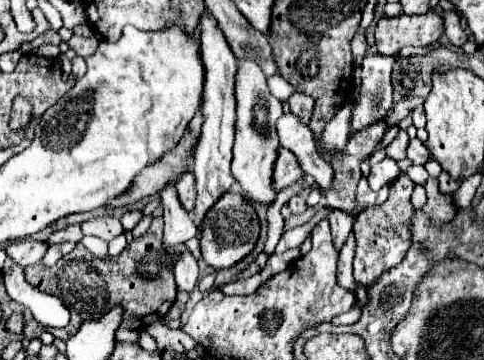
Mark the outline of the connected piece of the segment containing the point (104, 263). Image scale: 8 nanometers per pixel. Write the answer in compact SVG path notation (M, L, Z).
M163 217L154 218L146 236L132 240L132 244L126 246L124 252L114 260L110 260L110 258L100 260L94 254L90 254L84 248L84 244L76 244L76 248L70 254L66 254L54 268L46 268L42 264L26 268L26 280L30 284L34 284L38 290L60 298L72 314L70 324L66 328L54 330L56 338L66 342L72 334L78 332L78 328L80 328L80 324L84 324L84 320L98 320L104 312L110 312L114 306L120 306L124 310L120 324L124 328L132 328L132 330L140 330L156 320L162 320L168 314L170 306L176 300L176 282L174 282L172 274L162 276L160 280L156 280L152 284L142 284L142 280L136 276L138 260L146 254L146 250L160 246L162 226L164 226Z

